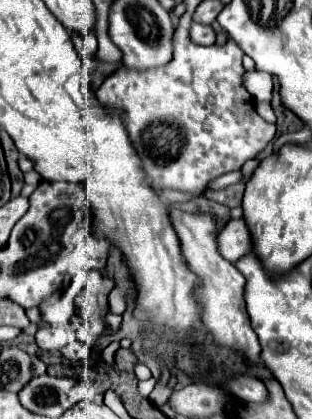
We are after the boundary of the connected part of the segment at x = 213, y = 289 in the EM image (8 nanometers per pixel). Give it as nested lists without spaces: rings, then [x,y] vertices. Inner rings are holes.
[[[169,205],[167,211],[171,217],[171,225],[175,227],[175,233],[179,237],[183,259],[189,271],[199,277],[199,289],[195,289],[195,297],[201,307],[203,325],[213,333],[217,343],[231,349],[239,349],[247,355],[249,361],[257,361],[261,347],[255,331],[249,325],[249,315],[245,309],[245,299],[243,299],[245,277],[235,269],[235,265],[231,265],[227,259],[221,257],[217,249],[215,217],[209,213],[187,213],[175,209],[173,205]]]

